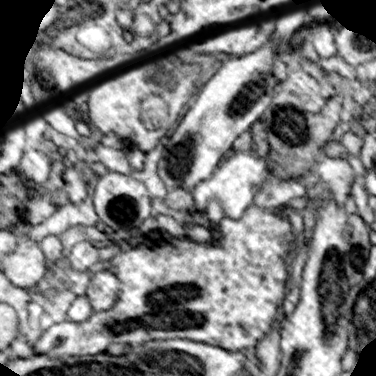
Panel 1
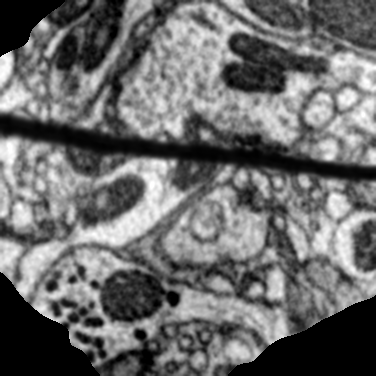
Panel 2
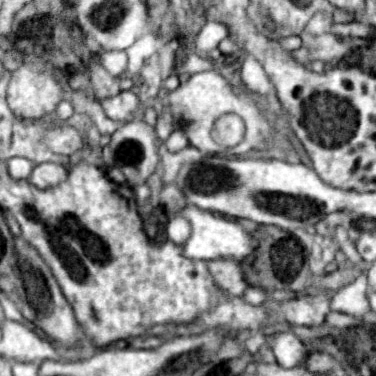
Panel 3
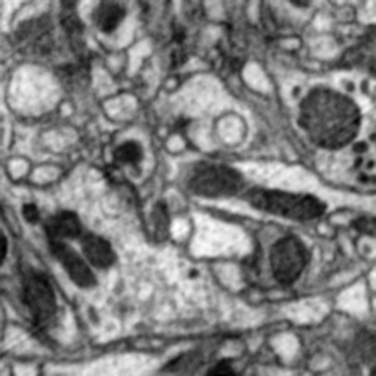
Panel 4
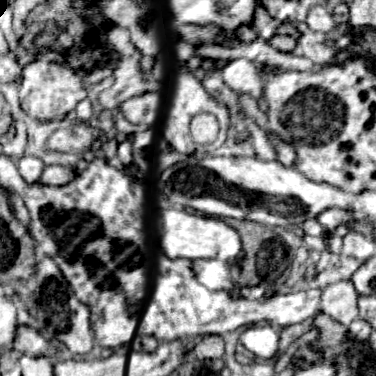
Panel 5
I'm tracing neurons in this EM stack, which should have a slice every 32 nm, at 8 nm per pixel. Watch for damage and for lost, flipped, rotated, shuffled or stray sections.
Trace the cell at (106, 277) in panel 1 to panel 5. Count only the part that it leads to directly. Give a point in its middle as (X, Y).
(56, 176)

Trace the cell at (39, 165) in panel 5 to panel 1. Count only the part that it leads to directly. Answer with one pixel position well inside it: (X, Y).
(82, 308)

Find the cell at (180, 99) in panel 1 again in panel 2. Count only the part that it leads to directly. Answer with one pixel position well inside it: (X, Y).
(242, 235)

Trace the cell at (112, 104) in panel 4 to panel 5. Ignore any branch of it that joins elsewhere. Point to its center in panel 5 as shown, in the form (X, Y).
(145, 109)

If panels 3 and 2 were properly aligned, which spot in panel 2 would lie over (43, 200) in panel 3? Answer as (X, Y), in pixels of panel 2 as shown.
(310, 83)

